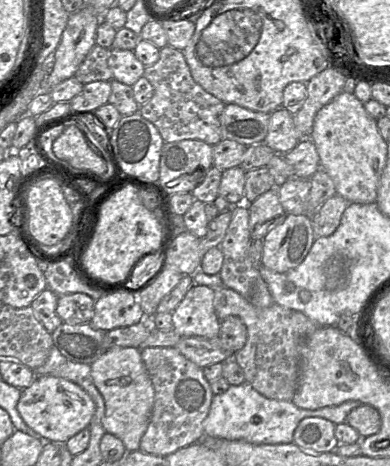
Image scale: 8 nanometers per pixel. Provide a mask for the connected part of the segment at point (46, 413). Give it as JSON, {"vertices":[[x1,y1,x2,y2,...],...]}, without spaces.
{"vertices":[[37,375,32,384,23,389,17,410,28,427,41,437,65,444,68,439,88,428,95,412,95,403,77,384,52,375]]}

